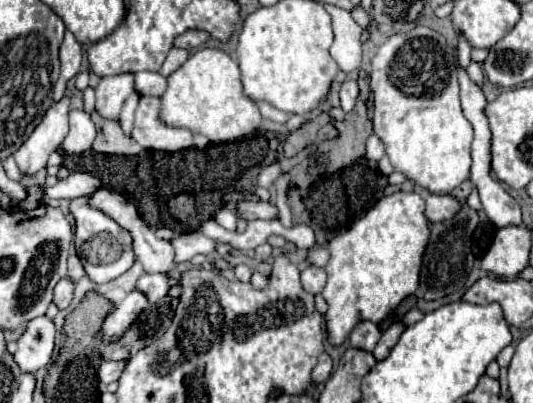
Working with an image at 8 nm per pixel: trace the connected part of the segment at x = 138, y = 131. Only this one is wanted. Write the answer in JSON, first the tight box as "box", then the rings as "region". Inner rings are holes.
{"box":[132,98,192,152],"region":[[[140,98],[134,118],[132,138],[146,150],[180,152],[192,148],[192,132],[180,128],[168,128],[158,118],[160,98]]]}

